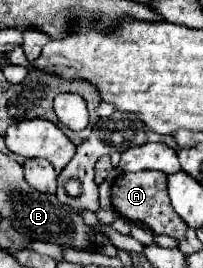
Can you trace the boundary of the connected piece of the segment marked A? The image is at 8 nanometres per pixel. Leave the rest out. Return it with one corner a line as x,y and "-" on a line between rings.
136,172
136,174
124,174
120,176
112,186
112,206
114,210
132,222
144,222
152,232
166,234
176,240
184,238
186,222
178,218
178,214
170,206
170,198
166,192
166,174
162,172

